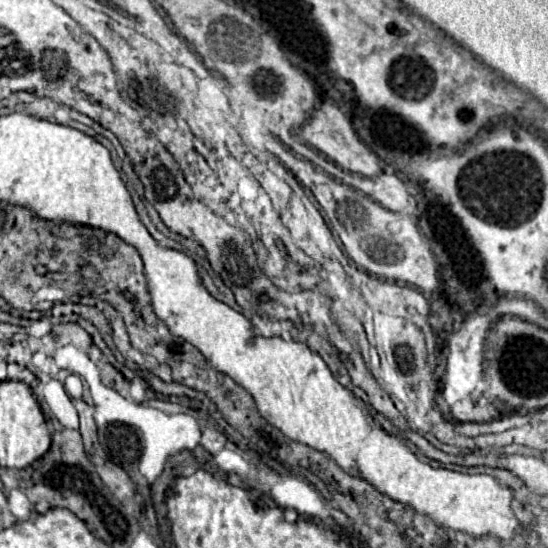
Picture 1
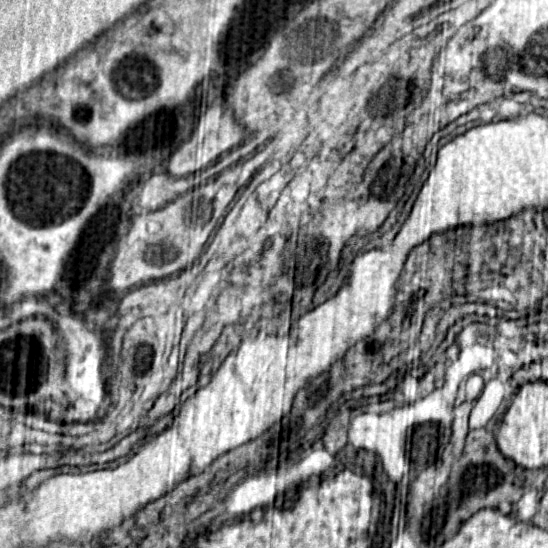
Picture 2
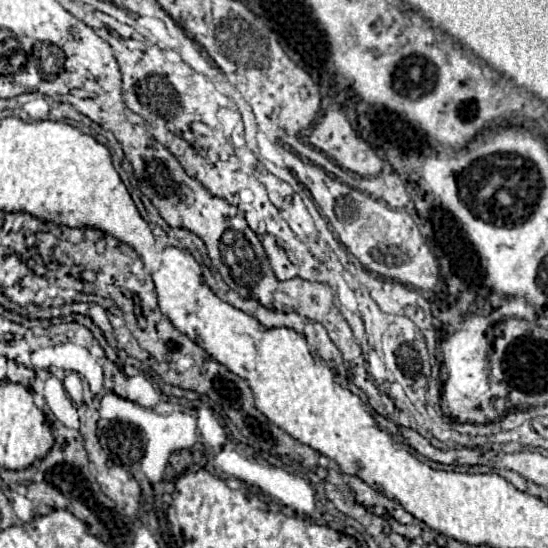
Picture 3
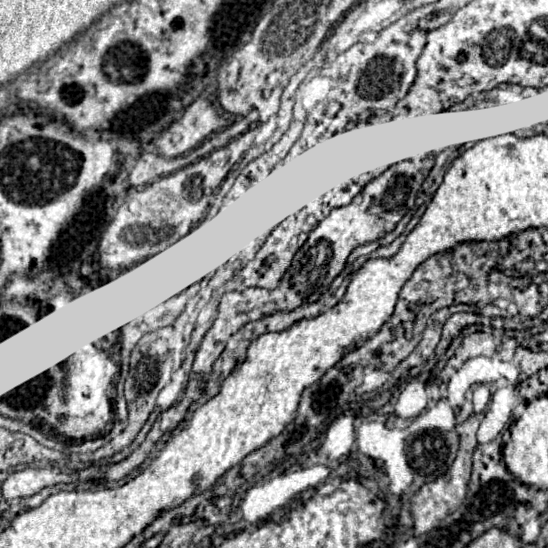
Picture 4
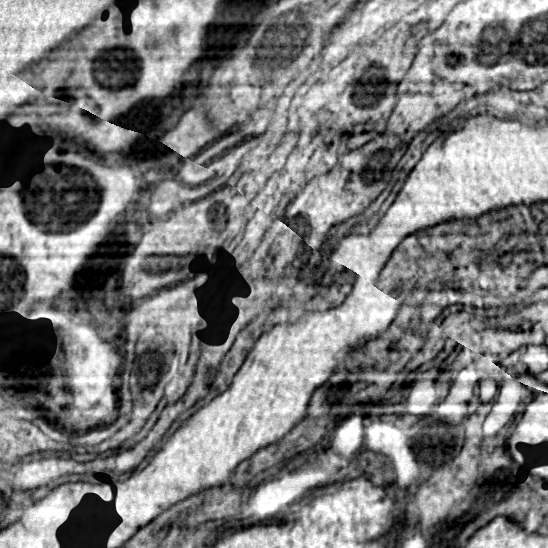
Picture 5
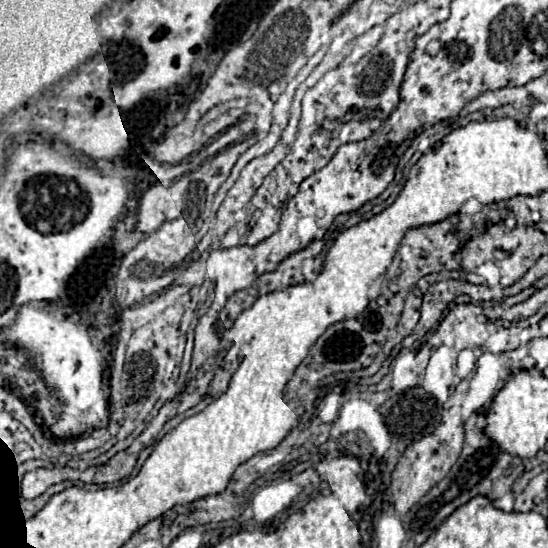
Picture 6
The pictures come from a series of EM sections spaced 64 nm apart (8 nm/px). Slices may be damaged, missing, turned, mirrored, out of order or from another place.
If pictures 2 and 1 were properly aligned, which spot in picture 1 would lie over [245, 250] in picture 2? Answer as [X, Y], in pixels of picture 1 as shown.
[302, 250]

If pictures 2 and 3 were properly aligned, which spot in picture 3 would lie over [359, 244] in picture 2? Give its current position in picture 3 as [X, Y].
[188, 244]

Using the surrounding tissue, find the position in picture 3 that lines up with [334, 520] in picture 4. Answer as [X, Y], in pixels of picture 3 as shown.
[218, 511]

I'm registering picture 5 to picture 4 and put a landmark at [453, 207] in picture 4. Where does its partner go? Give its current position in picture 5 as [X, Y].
[431, 183]

